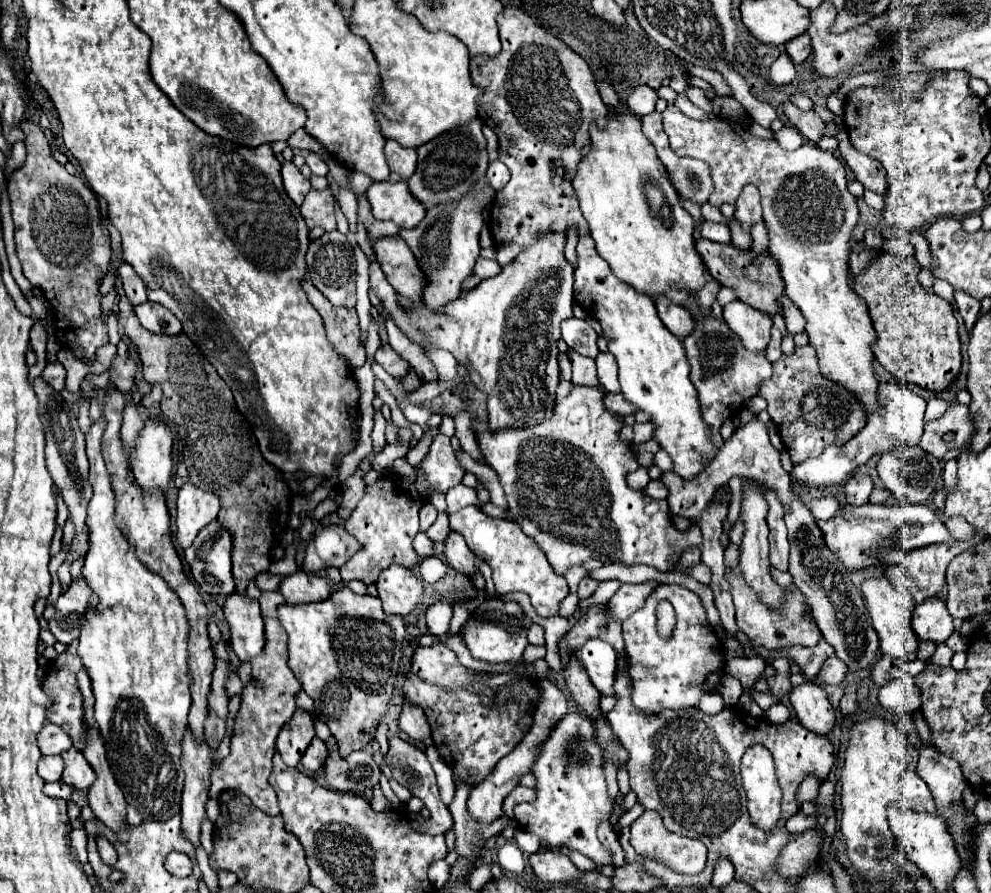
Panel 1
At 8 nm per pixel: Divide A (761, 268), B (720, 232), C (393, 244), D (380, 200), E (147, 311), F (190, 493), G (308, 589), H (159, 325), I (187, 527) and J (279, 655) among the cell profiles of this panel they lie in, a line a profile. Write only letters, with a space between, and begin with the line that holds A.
A
B
C
D
E H
F I
G
J

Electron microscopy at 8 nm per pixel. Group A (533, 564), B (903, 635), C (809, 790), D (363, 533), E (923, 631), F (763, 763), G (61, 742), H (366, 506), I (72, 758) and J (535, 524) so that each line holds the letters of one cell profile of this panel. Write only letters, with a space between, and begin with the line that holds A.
A
B
C
D H
E
F
G
I
J

